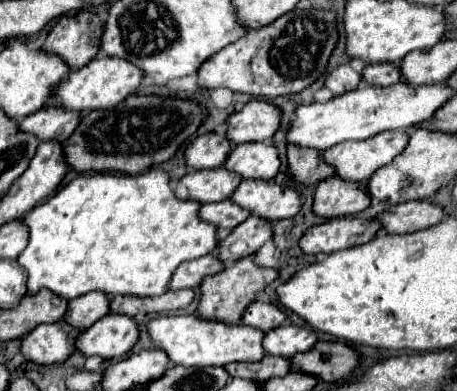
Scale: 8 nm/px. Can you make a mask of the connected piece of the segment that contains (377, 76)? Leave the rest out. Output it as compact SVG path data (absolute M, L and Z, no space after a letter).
M377 62L367 66L363 72L363 82L373 84L373 86L391 86L401 80L399 68L391 62Z

